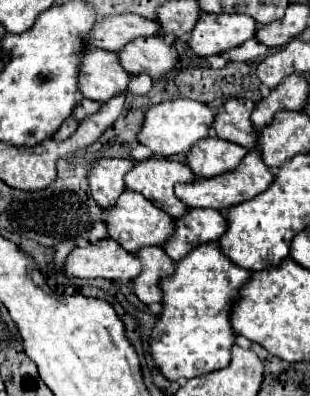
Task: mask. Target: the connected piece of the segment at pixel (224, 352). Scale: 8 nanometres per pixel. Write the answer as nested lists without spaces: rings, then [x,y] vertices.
[[[219,242],[201,244],[175,264],[175,274],[161,282],[163,314],[151,332],[153,360],[169,380],[195,378],[229,366],[235,344],[231,308],[249,280],[251,272],[237,268],[223,254]]]

